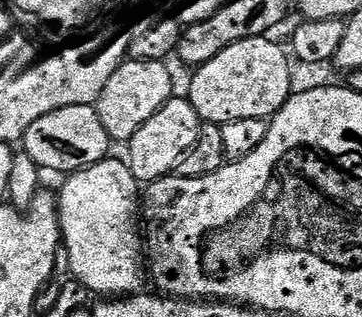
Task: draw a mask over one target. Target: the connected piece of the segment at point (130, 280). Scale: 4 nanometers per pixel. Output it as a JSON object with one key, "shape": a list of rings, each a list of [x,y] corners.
{"shape":[[[107,159],[96,163],[92,167],[80,170],[79,173],[69,174],[62,185],[62,190],[57,190],[58,199],[58,223],[62,227],[62,245],[64,246],[64,261],[70,264],[73,280],[79,281],[83,289],[91,294],[103,293],[101,296],[106,299],[121,299],[127,295],[137,295],[143,292],[142,277],[144,281],[144,237],[140,232],[140,182],[132,175],[129,165],[125,160]]]}

